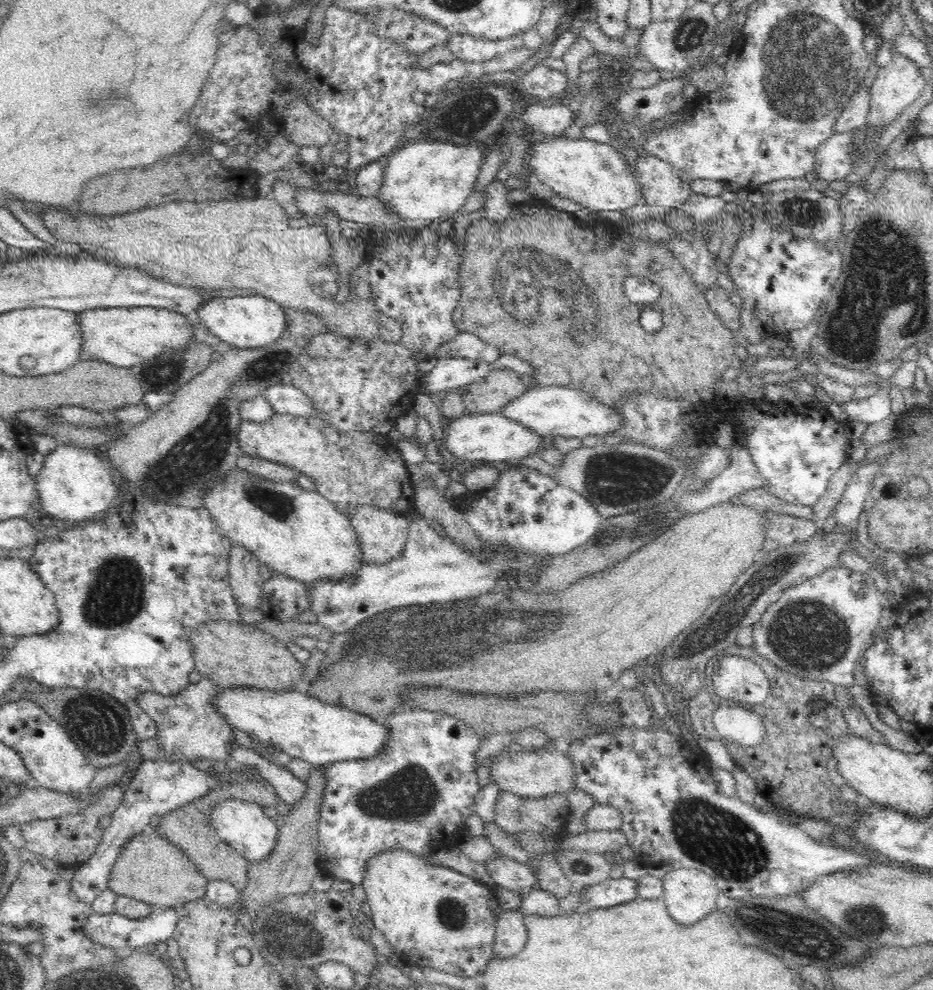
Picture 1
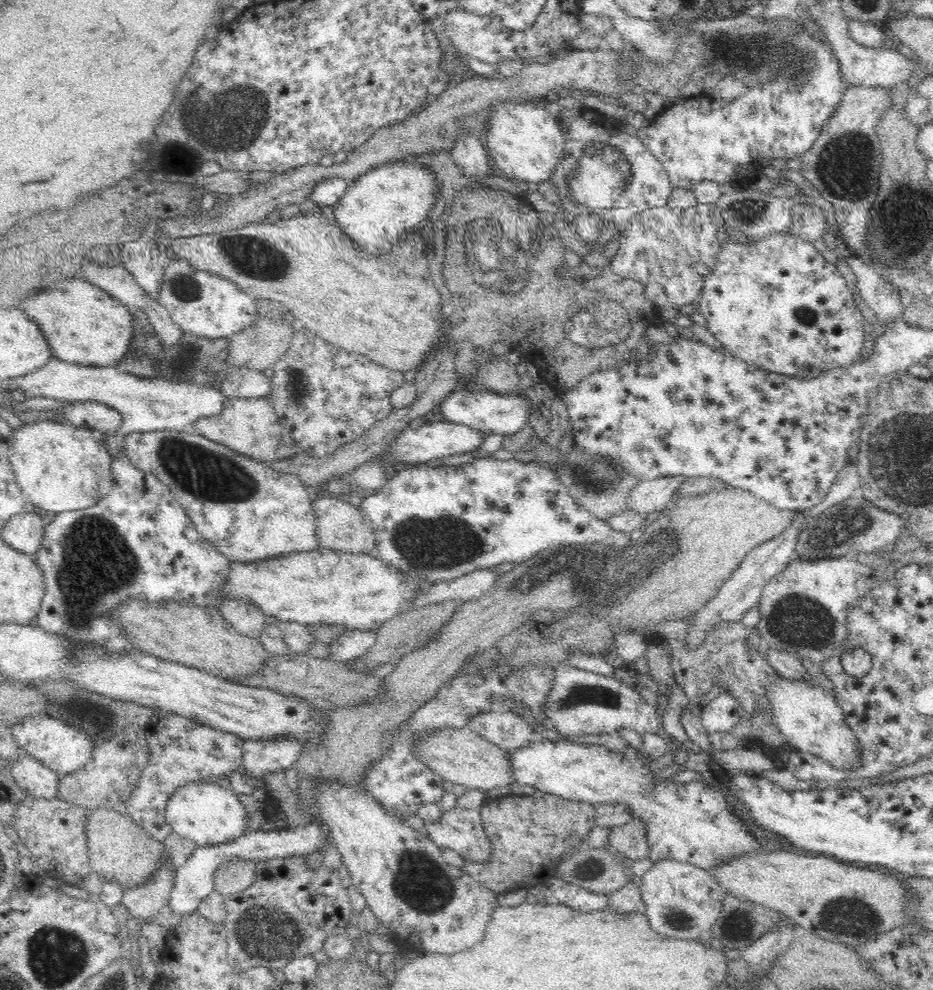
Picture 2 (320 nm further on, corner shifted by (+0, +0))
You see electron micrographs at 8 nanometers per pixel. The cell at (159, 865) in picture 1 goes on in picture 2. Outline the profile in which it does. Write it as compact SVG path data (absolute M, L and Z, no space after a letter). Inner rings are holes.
M119 808L88 810L85 833L91 869L103 880L118 881L124 889L144 884L161 867L161 854L173 847L172 842L152 838Z

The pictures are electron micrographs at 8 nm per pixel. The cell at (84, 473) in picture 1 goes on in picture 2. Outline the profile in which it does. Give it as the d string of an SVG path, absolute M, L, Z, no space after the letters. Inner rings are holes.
M40 419L36 423L24 423L20 427L13 428L13 448L15 449L14 454L9 457L9 461L11 462L11 466L13 469L13 473L15 474L15 479L17 480L17 483L19 484L19 487L22 489L22 492L24 493L24 496L27 497L28 503L30 507L39 507L43 510L50 510L50 512L63 513L66 511L71 510L80 510L83 508L88 508L89 506L94 506L100 499L104 498L105 495L109 493L109 491L112 488L112 479L111 479L111 462L113 460L113 457L110 455L108 450L106 449L106 445L104 444L96 444L96 446L100 446L100 450L94 454L94 456L72 456L72 440L74 440L74 430L76 430L76 426L70 423L58 423L53 421L43 421Z

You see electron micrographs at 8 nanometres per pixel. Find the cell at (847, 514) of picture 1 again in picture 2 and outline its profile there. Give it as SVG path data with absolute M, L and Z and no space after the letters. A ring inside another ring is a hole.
M798 512L792 526L784 534L780 534L780 536L772 538L770 542L754 548L750 554L744 557L744 562L740 564L740 568L735 570L731 577L720 587L720 592L712 600L709 600L695 615L695 622L687 634L687 648L689 650L698 650L700 644L706 640L706 632L712 630L716 624L739 622L752 606L759 604L762 592L765 589L764 586L776 574L780 574L780 570L784 570L788 560L794 557L792 556L795 550L794 544L798 542L799 534L808 526L809 521L805 513Z

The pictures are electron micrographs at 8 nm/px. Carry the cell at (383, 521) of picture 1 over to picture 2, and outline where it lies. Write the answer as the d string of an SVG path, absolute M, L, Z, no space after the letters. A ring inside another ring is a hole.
M317 496L312 498L311 505L316 515L315 533L323 549L360 554L370 553L377 545L377 538L371 529L369 519L363 516L361 510L350 504L348 500Z

